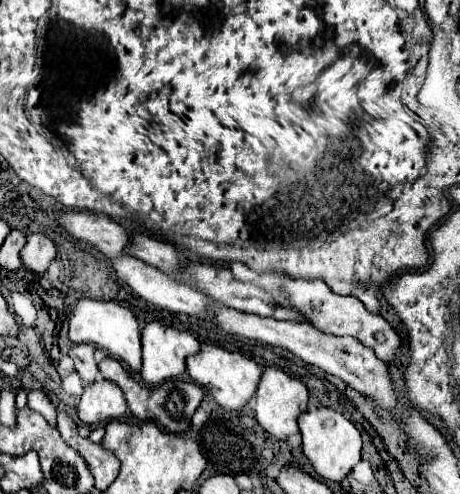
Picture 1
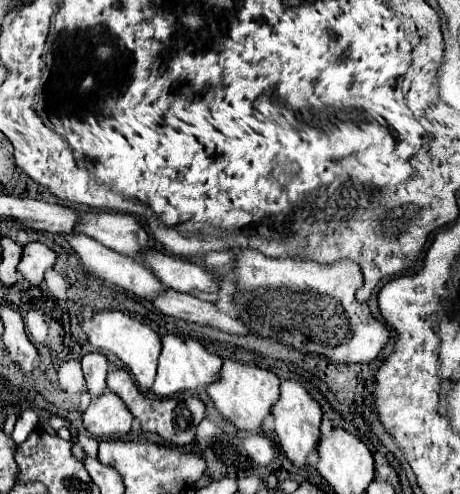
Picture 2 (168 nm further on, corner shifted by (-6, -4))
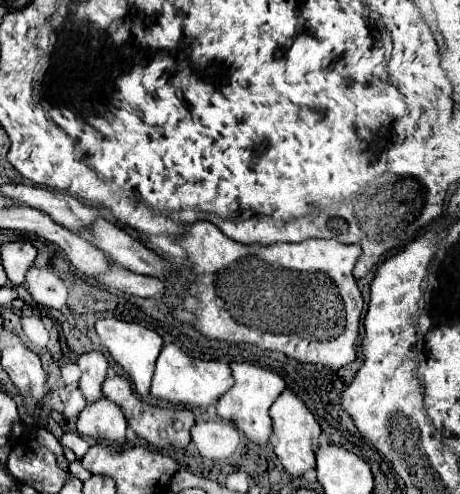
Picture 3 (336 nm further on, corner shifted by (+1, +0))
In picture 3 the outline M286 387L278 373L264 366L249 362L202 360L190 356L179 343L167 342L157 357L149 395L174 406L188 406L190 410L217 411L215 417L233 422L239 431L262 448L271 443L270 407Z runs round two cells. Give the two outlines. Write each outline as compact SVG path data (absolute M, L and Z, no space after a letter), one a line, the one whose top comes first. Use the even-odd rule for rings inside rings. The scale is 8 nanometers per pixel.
M167 342L162 346L150 385L150 394L158 400L170 402L174 406L185 405L190 410L200 408L213 409L215 402L233 385L230 364L221 360L202 360L190 356L179 343Z
M230 362L233 385L223 393L223 396L215 402L212 411L217 411L215 417L231 421L235 427L243 432L248 439L258 446L265 447L271 443L272 420L269 414L270 407L286 389L285 381L278 373L249 362Z

